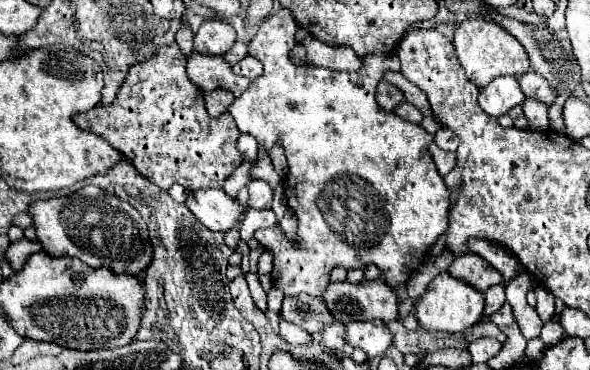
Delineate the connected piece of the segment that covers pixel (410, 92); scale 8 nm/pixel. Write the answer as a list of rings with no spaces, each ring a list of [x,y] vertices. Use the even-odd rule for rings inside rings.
[[[392,73],[392,75],[388,75],[388,81],[390,81],[392,85],[396,85],[396,87],[404,93],[404,99],[406,99],[408,103],[412,103],[418,111],[422,111],[426,117],[434,117],[434,115],[432,115],[432,109],[428,107],[426,95],[424,95],[414,83],[410,83],[402,73]]]

